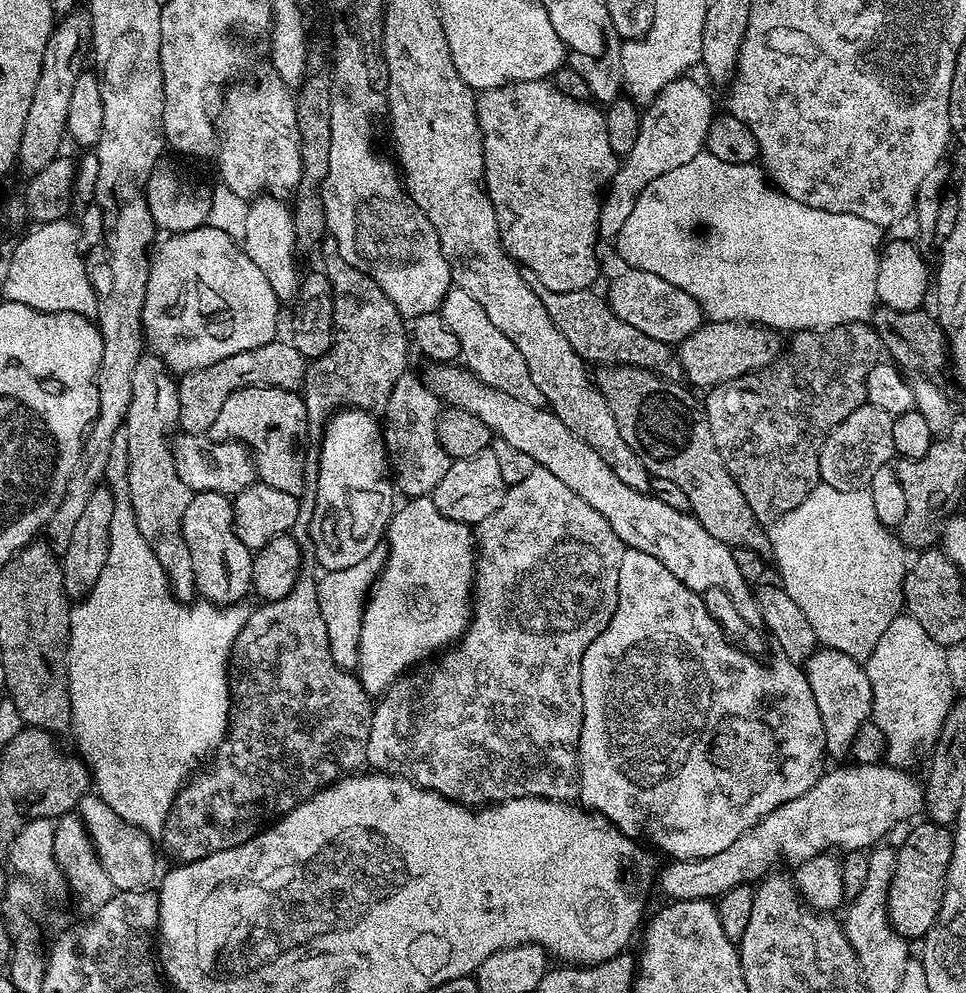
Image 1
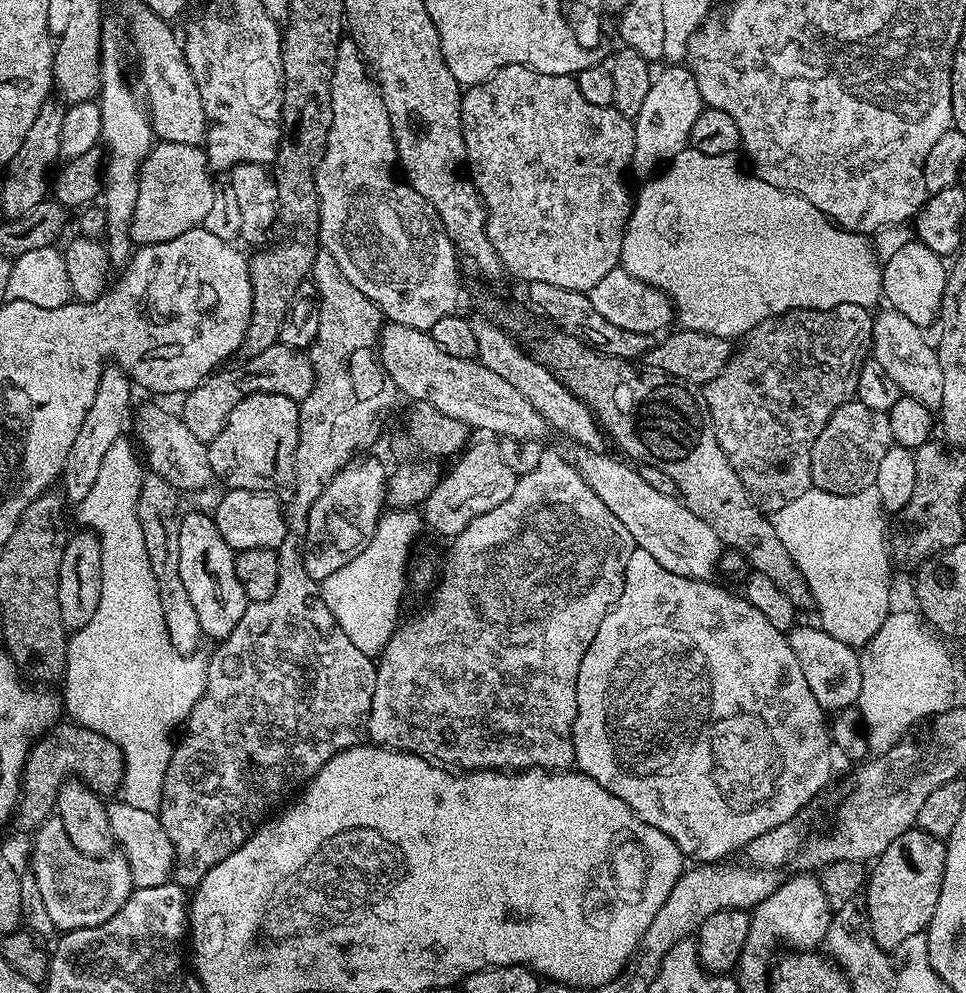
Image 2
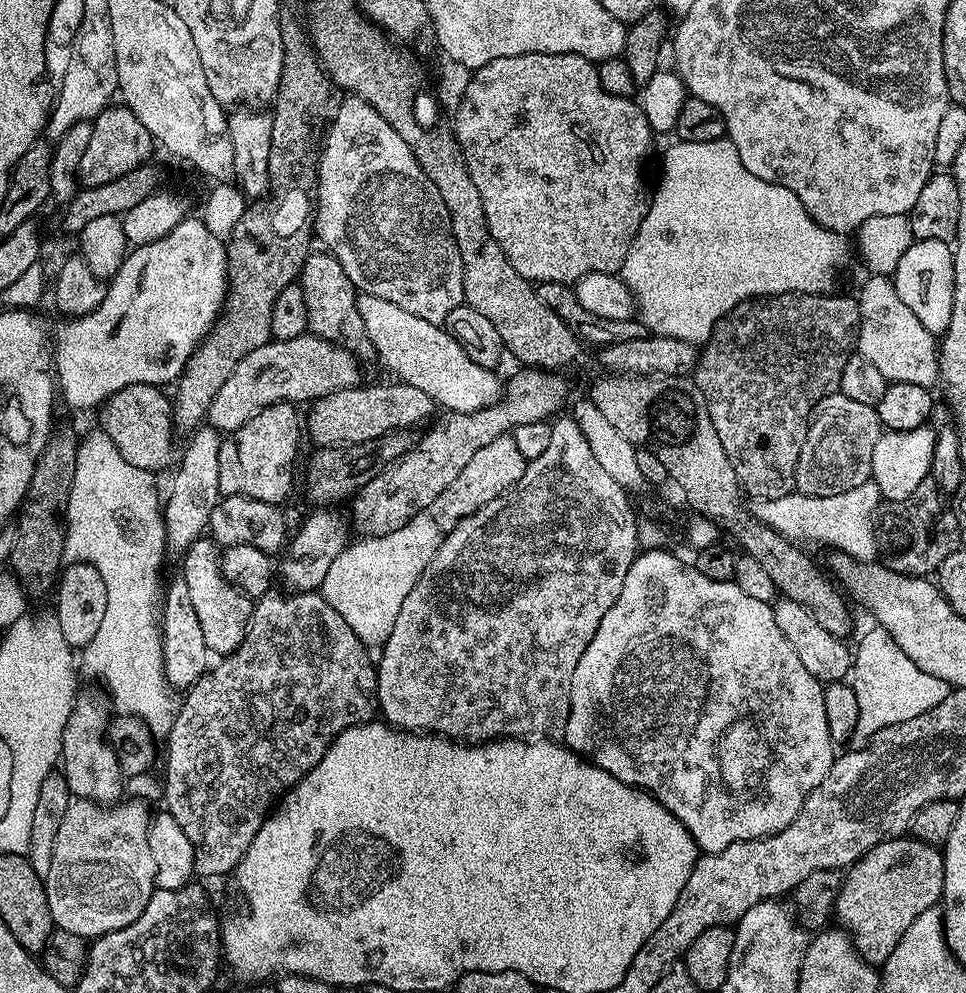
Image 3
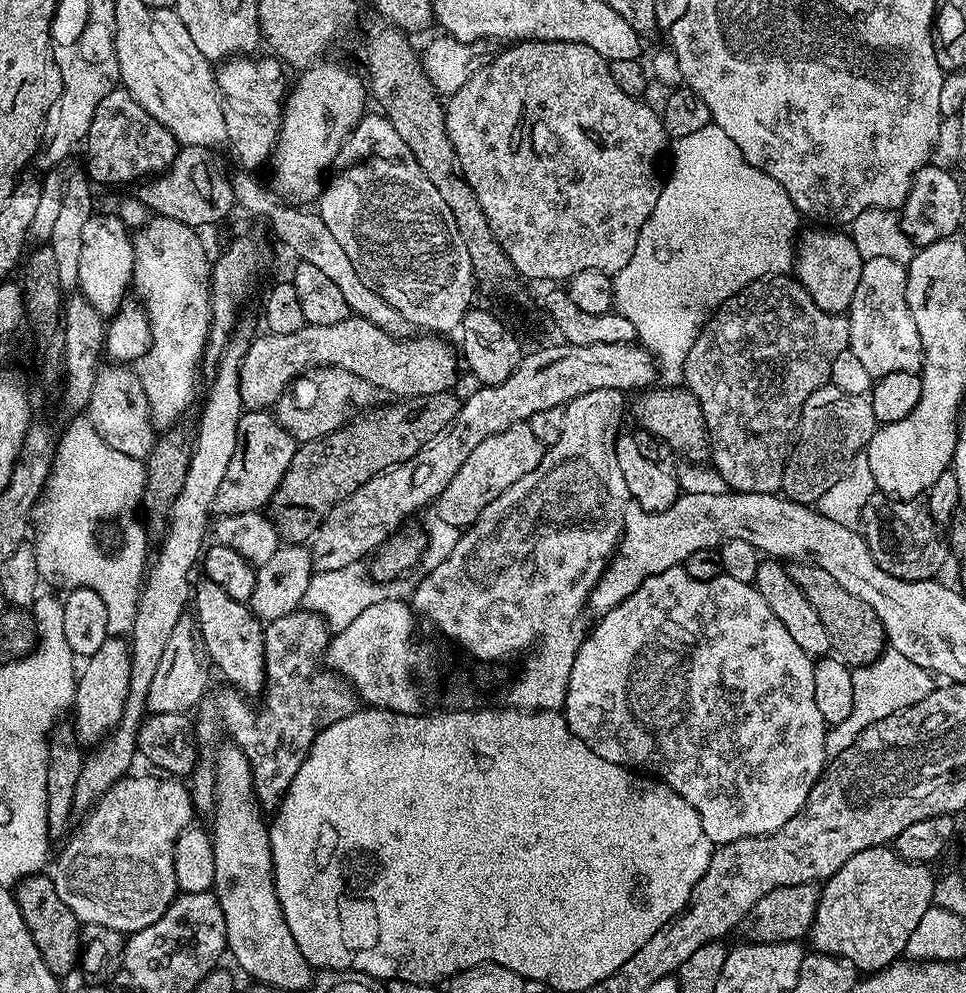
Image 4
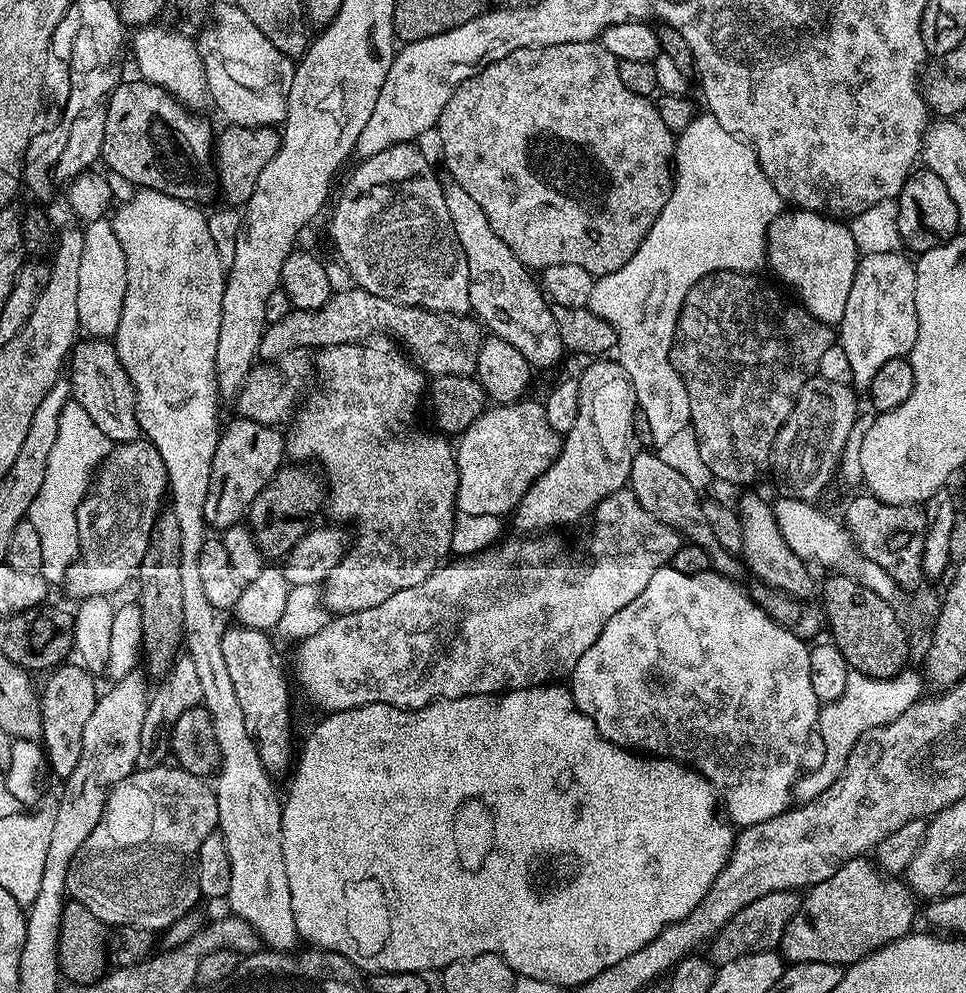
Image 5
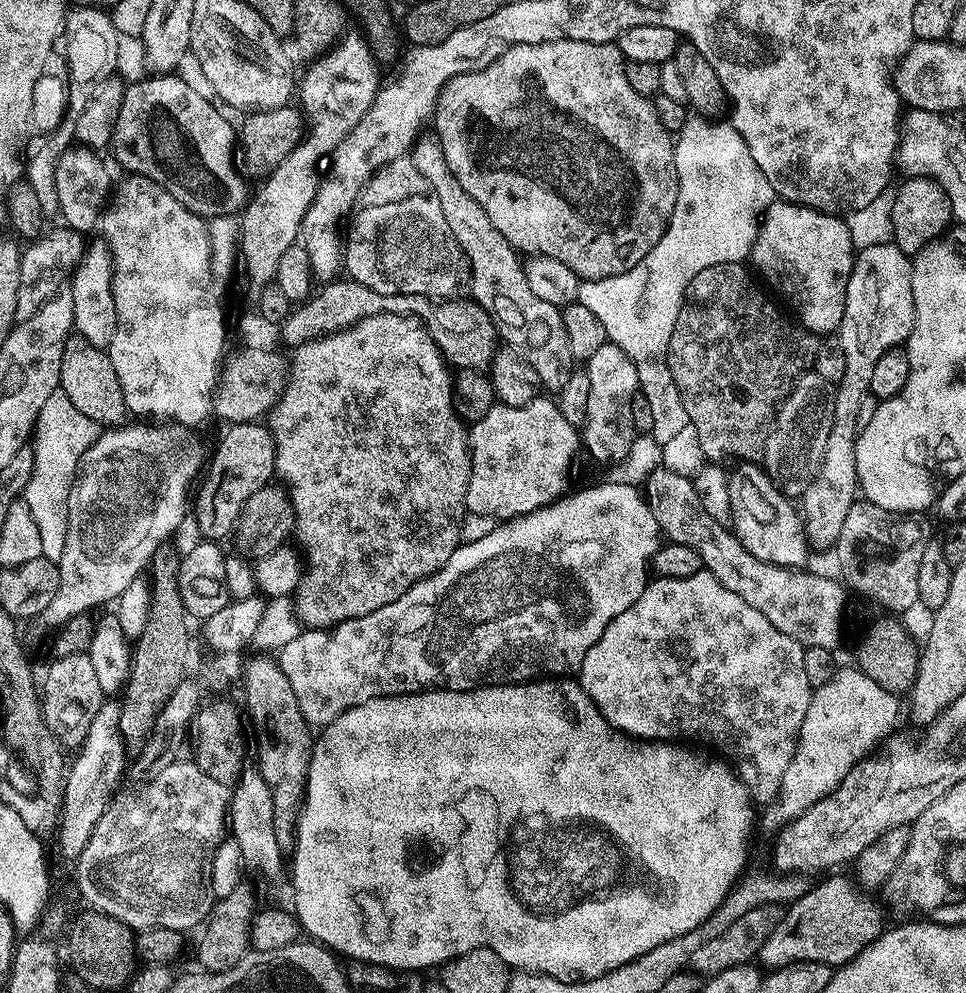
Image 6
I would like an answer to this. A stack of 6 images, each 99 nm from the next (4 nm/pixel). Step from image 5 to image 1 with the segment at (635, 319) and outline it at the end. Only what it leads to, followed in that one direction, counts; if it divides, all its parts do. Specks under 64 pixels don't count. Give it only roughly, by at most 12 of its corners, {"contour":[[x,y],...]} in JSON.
{"contour":[[763,171],[650,182],[614,247],[709,321],[872,319],[882,230]]}

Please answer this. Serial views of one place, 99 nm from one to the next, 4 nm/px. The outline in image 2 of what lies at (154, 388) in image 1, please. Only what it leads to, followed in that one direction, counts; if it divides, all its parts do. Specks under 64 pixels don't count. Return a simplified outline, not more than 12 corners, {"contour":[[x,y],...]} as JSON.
{"contour":[[145,471],[136,513],[177,650],[202,641],[178,566],[181,493]]}

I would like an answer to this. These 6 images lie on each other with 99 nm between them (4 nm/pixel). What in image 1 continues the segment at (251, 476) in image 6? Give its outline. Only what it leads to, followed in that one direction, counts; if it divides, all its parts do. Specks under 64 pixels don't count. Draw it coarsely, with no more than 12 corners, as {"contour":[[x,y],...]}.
{"contour":[[243,388],[211,440],[233,440],[268,470],[270,432],[310,432],[303,395]]}

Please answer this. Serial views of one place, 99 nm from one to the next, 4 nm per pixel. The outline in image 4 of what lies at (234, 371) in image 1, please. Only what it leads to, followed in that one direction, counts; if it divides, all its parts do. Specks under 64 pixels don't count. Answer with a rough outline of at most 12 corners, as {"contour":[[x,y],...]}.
{"contour":[[350,314],[263,334],[240,367],[245,409],[268,410],[313,368],[381,393],[455,389],[447,339]]}

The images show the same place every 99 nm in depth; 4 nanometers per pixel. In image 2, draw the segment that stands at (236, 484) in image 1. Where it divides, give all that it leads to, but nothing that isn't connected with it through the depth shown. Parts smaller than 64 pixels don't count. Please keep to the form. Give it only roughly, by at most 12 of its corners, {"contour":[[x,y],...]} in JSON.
{"contour":[[135,409],[147,469],[181,493],[213,483],[208,446],[179,415]]}

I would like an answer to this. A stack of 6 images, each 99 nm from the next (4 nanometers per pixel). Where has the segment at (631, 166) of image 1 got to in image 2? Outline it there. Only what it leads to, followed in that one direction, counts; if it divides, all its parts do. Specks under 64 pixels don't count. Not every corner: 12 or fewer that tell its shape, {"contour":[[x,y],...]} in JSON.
{"contour":[[687,66],[653,75],[630,169],[651,177],[689,147],[706,107]]}

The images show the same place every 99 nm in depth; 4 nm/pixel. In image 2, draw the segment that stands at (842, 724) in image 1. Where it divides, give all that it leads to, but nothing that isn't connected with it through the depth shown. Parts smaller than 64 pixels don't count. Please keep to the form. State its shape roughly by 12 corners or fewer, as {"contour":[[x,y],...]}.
{"contour":[[803,622],[790,650],[825,713],[860,699],[860,652]]}

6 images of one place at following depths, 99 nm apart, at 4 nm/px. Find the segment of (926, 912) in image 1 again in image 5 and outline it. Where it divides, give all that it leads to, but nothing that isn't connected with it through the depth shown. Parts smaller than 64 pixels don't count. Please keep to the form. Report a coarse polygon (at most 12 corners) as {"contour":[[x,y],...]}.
{"contour":[[868,858],[803,893],[779,951],[847,966],[913,931],[907,883]]}

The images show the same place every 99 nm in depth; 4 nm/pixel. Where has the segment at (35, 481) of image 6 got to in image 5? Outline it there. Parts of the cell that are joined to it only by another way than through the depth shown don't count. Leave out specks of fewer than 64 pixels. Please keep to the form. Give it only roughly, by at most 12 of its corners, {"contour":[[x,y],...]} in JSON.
{"contour":[[82,406],[58,418],[28,508],[49,585],[80,554],[76,507],[110,441]]}

